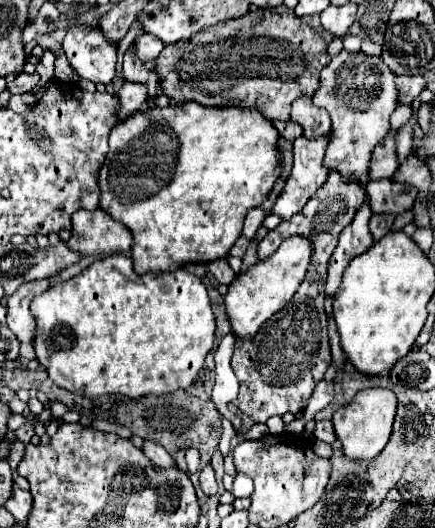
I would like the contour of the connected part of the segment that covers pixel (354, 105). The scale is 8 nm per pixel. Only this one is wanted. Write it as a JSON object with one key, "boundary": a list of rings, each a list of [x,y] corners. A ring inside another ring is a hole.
{"boundary":[[[341,51],[327,67],[323,67],[321,87],[313,97],[313,105],[323,107],[333,123],[323,167],[337,171],[347,181],[359,181],[365,191],[371,149],[383,143],[383,137],[389,133],[389,117],[397,109],[395,73],[381,61],[373,61],[363,53],[353,55]]]}

